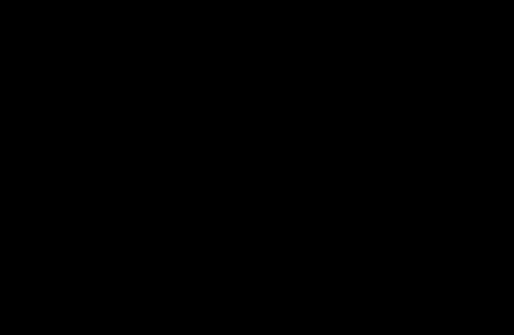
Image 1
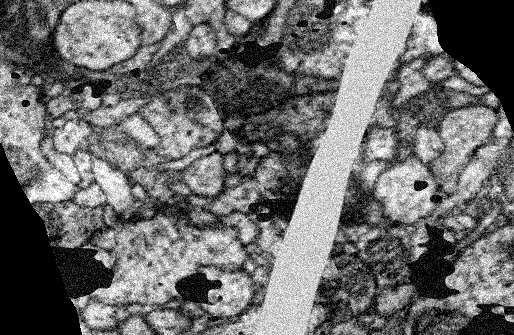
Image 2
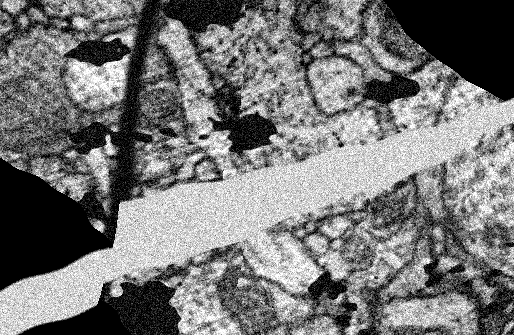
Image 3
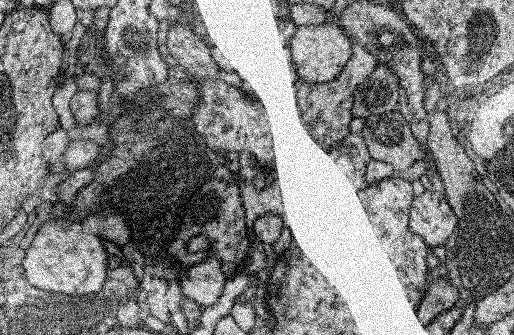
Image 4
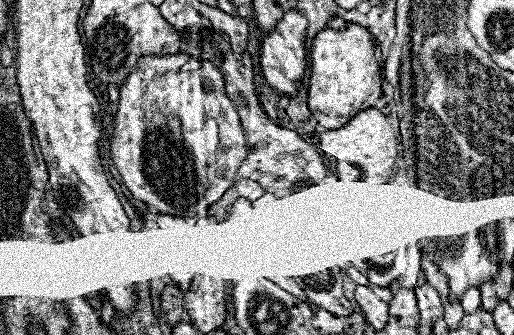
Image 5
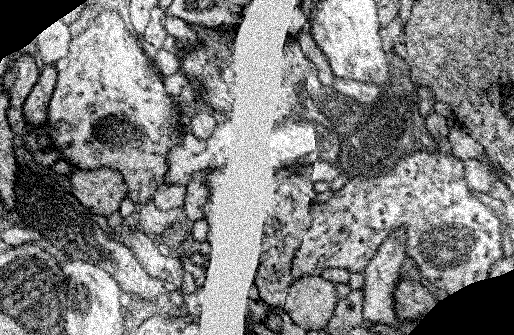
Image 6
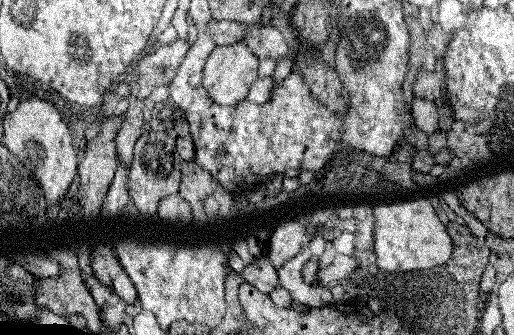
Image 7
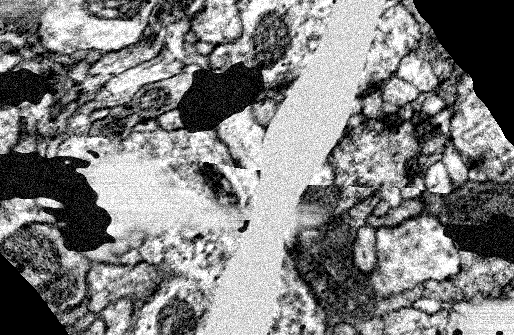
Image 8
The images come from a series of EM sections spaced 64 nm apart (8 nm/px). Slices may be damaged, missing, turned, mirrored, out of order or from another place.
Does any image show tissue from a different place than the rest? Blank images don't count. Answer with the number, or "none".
5

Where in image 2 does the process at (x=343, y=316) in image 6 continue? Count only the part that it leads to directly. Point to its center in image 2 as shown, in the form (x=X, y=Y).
(x=379, y=143)

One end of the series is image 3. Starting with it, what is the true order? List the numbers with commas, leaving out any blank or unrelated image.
3, 8, 6, 7, 4, 2

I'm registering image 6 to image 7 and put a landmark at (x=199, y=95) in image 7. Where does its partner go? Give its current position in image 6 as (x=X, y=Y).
(x=280, y=266)

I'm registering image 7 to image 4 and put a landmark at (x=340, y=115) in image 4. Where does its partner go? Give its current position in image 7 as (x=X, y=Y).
(x=203, y=140)

